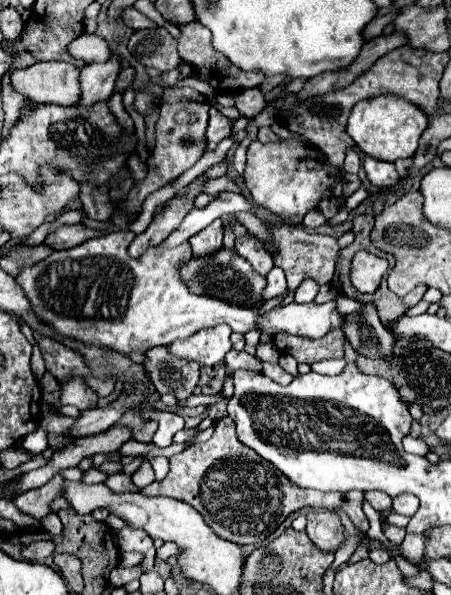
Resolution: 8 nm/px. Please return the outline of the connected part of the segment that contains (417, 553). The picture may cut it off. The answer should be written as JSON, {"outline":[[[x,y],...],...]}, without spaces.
{"outline":[[[424,533],[406,534],[400,545],[402,555],[412,564],[417,565],[424,555],[427,538]]]}

